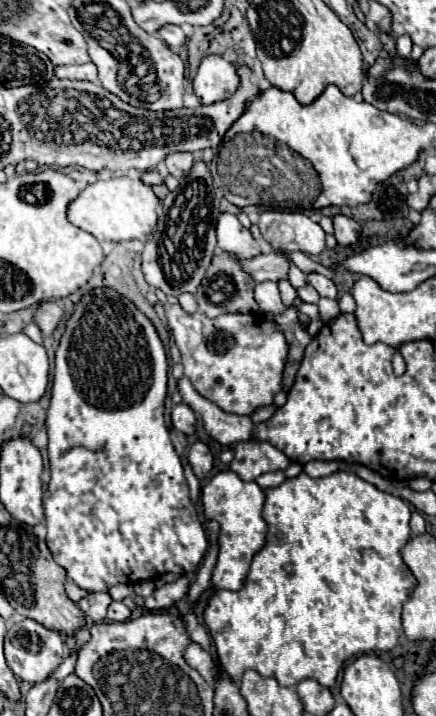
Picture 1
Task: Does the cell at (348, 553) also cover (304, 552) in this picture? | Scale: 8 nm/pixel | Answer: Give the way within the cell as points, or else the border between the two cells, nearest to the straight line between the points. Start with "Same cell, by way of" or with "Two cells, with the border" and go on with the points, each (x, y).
Same cell, by way of (325, 546)

